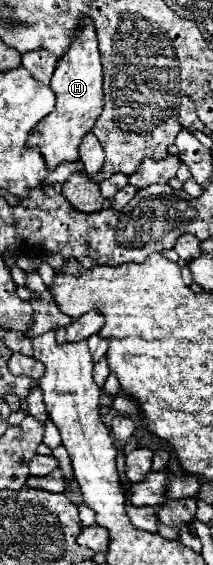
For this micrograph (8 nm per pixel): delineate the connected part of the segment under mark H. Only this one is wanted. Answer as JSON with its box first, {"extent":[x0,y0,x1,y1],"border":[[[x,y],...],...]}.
{"extent":[27,20,103,172],"border":[[[85,20],[77,38],[71,42],[67,54],[57,62],[55,74],[51,78],[51,90],[57,96],[55,110],[45,116],[29,134],[27,146],[37,146],[45,158],[47,172],[53,172],[61,162],[77,162],[79,146],[87,132],[93,130],[101,110],[103,110],[103,68],[101,54],[97,50],[95,26],[91,20]]]}

